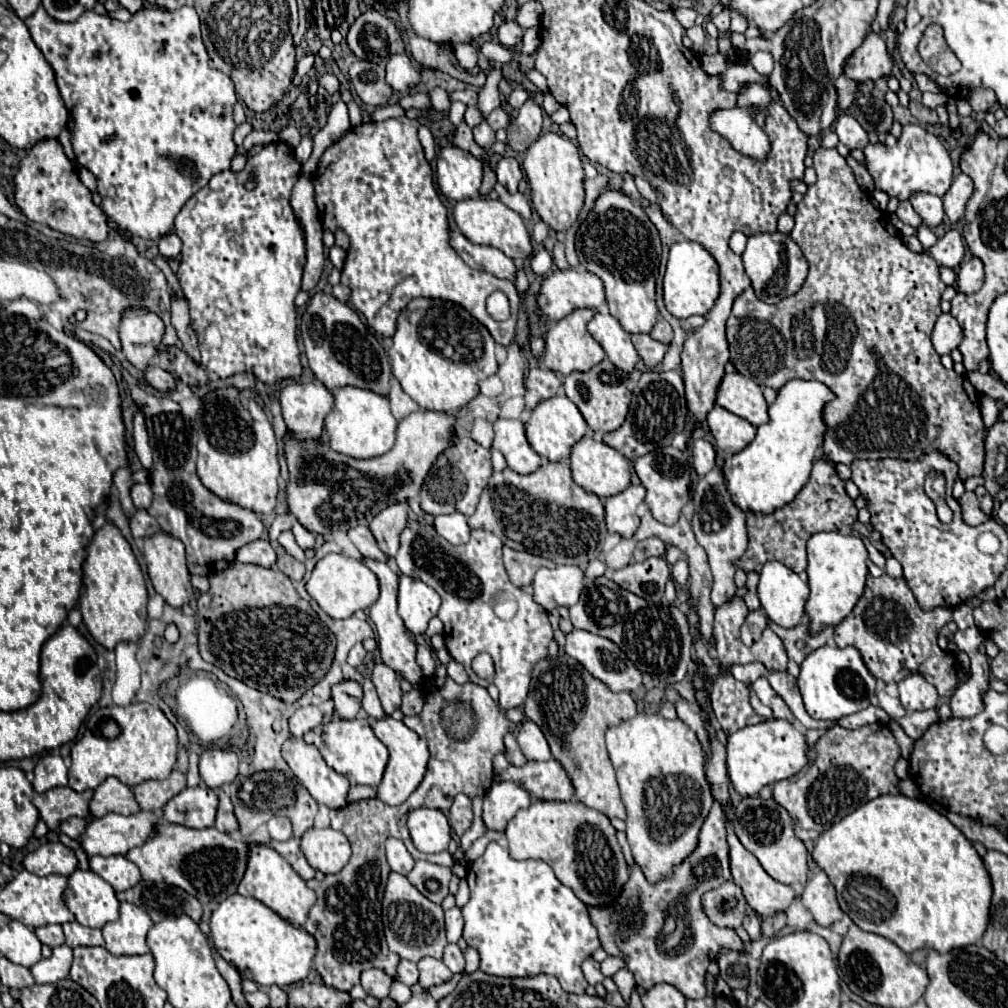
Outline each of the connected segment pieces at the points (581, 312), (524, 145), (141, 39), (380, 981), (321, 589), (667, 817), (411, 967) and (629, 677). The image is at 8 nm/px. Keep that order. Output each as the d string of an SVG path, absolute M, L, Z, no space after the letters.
M586 307L586 309L578 309L572 311L570 315L566 315L564 319L560 319L554 327L548 329L546 333L546 353L544 353L544 365L552 371L558 371L562 375L568 375L570 371L588 371L590 367L598 365L604 359L604 349L602 345L586 331L588 321L596 315L594 309Z
M530 97L508 125L508 145L514 151L526 151L542 133L542 109L534 97Z
M40 7L32 17L24 19L26 27L30 29L30 35L36 43L36 47L44 53L46 61L56 73L56 83L62 93L62 99L74 119L74 135L72 135L72 147L76 153L76 159L82 167L92 171L98 179L96 191L102 197L102 213L112 219L120 229L124 229L128 235L136 235L140 239L160 239L174 231L174 217L180 213L184 203L196 195L206 183L212 179L212 175L224 171L230 167L234 155L236 155L236 143L232 141L232 133L236 129L232 107L236 103L234 83L230 77L218 69L212 69L208 65L208 53L204 49L202 37L200 37L200 19L194 7L180 7L176 11L166 9L140 9L134 13L134 17L128 23L122 23L118 19L110 19L104 15L98 15L94 11L86 11L78 21L74 23L58 23L46 15L46 11Z
M368 969L362 973L362 987L368 995L376 997L376 999L384 999L390 993L390 985L392 985L392 977L388 977L382 969Z
M330 553L322 557L306 583L306 589L316 599L320 609L334 619L346 619L360 609L368 609L380 595L378 577L362 563L362 559L352 559L344 553Z
M638 713L630 721L608 729L606 745L616 769L622 803L628 813L626 835L634 861L650 883L658 883L658 879L666 879L666 875L670 875L670 871L674 871L674 867L678 867L678 863L682 863L682 859L686 859L686 855L698 847L698 831L714 801L710 795L710 783L706 783L706 755L696 733L686 723L680 719L668 721L656 713Z
M402 959L402 961L398 963L398 979L400 979L404 985L408 985L408 987L412 987L414 983L418 983L418 967L416 967L416 963Z
M574 629L572 633L566 635L564 651L566 651L566 655L570 655L578 663L582 663L592 677L602 681L614 693L620 693L620 691L634 693L634 691L638 691L642 687L644 673L638 671L638 667L634 667L634 663L628 659L628 655L614 641L610 641L606 637L600 637L600 635L582 631L582 629Z

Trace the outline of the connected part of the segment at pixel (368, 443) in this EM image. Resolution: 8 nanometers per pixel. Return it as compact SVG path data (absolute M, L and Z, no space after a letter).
M342 387L336 391L334 397L336 397L334 407L324 421L326 439L332 451L350 455L354 459L370 459L370 457L384 455L386 451L392 449L398 423L390 413L390 405L386 397L358 387Z

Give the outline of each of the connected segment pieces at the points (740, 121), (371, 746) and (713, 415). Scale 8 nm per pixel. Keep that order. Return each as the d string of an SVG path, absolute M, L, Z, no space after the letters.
M750 83L750 87L742 87L738 91L738 103L732 109L716 109L710 115L710 125L712 131L722 135L738 153L750 157L750 159L768 159L770 155L770 137L764 131L764 121L766 121L766 107L772 103L770 91L762 87L762 83Z
M334 717L330 723L322 727L322 757L324 761L344 777L348 777L350 785L370 785L378 787L382 781L386 763L388 763L388 749L384 743L374 735L368 719L340 719Z
M716 405L708 417L706 417L708 429L714 435L718 447L726 455L734 455L740 449L744 449L754 437L756 437L756 427L748 423L746 419L726 411L724 407Z

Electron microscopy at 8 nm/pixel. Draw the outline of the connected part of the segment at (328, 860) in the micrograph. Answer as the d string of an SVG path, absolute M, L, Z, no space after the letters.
M319 805L314 825L302 835L300 849L306 855L306 861L316 871L324 875L334 875L350 859L350 843L344 833L334 831L330 826L329 808Z

